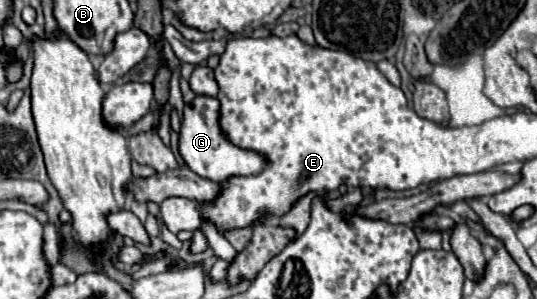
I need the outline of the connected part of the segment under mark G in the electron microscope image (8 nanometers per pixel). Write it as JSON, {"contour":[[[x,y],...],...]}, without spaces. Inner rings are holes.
{"contour":[[[196,96],[190,104],[184,106],[184,120],[180,128],[180,146],[178,146],[184,162],[200,178],[206,178],[212,182],[224,182],[232,176],[260,174],[268,166],[268,160],[260,152],[234,146],[222,134],[218,126],[218,106],[220,102],[212,96]]]}

